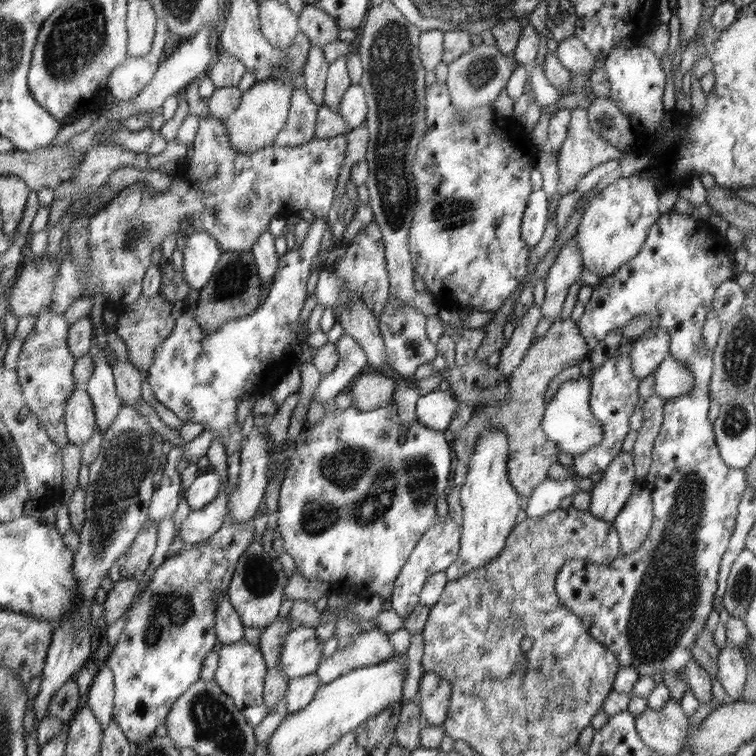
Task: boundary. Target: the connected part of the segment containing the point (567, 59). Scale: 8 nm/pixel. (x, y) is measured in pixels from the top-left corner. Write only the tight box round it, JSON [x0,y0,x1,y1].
[556,34,596,73]

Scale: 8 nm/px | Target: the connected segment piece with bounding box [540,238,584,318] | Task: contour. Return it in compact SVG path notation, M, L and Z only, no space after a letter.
M572 238L568 244L563 245L558 252L557 258L548 270L545 279L546 293L544 302L540 306L543 316L556 318L562 312L562 306L570 286L580 277L584 269L580 248L576 238Z

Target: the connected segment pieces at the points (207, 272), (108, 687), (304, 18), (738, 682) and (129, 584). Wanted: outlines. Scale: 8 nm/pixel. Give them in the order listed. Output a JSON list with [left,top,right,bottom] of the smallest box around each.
[[183,230,221,290],[83,665,114,730],[296,5,340,48],[716,642,746,702],[104,576,139,626]]

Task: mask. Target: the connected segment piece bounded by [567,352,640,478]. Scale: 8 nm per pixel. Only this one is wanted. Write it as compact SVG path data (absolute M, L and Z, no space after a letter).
M617 353L602 364L602 366L594 367L590 380L590 399L589 406L592 415L602 427L602 441L593 448L590 448L583 454L578 454L573 458L568 458L568 467L574 475L588 478L596 472L603 472L609 468L610 462L613 462L618 454L622 453L622 440L628 434L628 420L632 410L636 410L636 402L638 402L638 384L640 380L636 380L633 374L633 363L630 362L630 354Z

